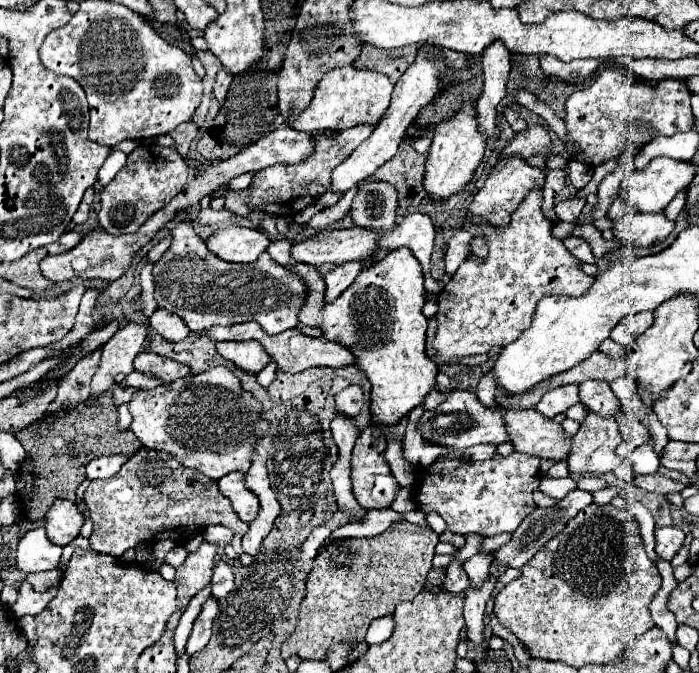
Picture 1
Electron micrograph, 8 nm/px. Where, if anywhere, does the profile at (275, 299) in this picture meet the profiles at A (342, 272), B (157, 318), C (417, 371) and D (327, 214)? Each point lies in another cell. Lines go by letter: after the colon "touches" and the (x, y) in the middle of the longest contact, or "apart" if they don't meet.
A: apart
B: touches (178, 316)
C: touches (295, 273)
D: apart

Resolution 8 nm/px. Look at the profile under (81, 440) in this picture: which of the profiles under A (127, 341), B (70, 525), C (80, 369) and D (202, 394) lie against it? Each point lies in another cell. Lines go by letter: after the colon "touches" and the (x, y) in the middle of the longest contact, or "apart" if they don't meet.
A: touches (101, 395)
B: touches (54, 501)
C: touches (67, 407)
D: touches (136, 436)

